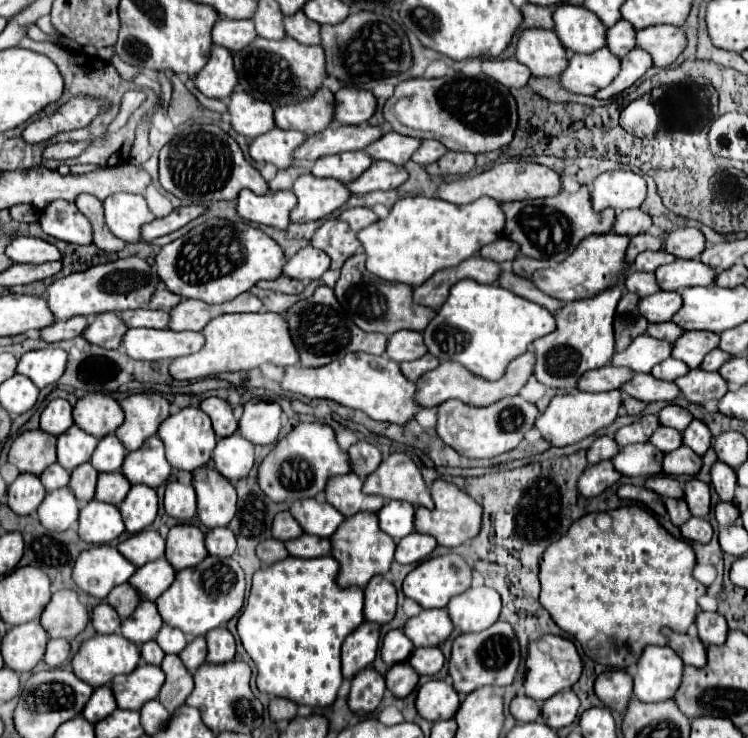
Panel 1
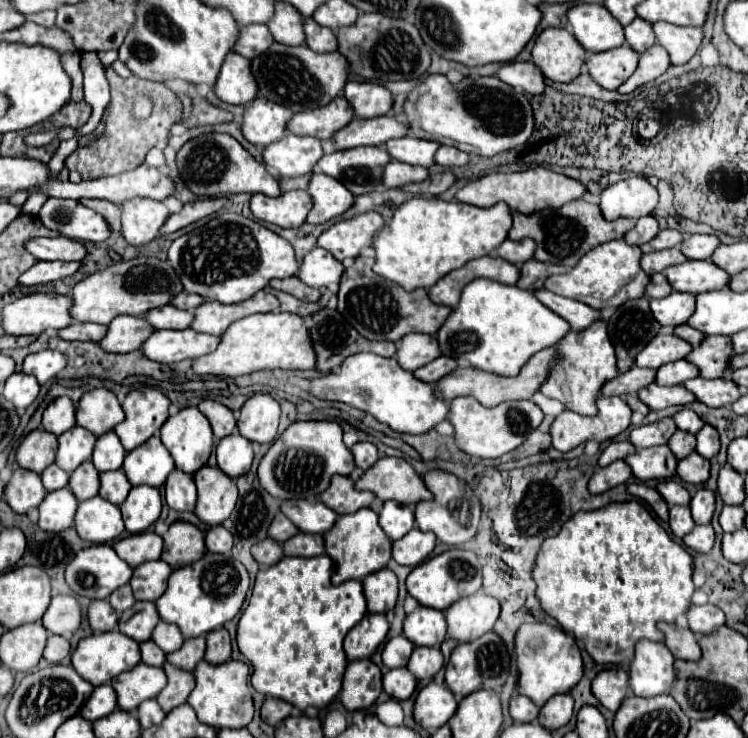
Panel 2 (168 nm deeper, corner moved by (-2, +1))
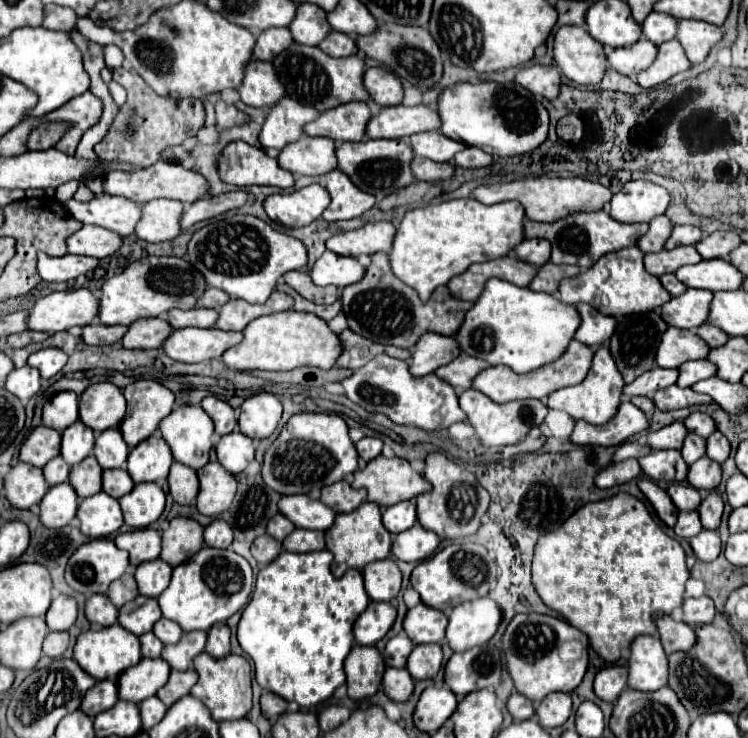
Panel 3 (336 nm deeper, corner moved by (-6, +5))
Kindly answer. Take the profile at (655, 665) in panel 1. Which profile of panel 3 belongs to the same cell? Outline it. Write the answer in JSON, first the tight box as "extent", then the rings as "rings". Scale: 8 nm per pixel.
{"extent":[628,635,668,691],"rings":[[[638,635],[628,659],[628,687],[656,691],[668,683],[668,657],[656,635]]]}

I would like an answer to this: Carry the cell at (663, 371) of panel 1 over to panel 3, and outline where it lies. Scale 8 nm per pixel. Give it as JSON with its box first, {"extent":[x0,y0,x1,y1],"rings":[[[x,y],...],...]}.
{"extent":[678,359,716,387],"rings":[[[708,359],[702,361],[688,361],[686,365],[682,365],[680,377],[678,377],[678,387],[692,387],[694,383],[714,377],[716,375],[716,365],[710,363]]]}

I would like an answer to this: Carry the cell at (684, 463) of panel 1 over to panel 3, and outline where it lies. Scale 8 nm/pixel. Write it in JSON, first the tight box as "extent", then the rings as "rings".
{"extent":[688,457,722,489],"rings":[[[708,457],[698,459],[694,465],[690,465],[688,471],[688,483],[696,489],[716,489],[722,481],[722,469],[716,461],[710,461]]]}

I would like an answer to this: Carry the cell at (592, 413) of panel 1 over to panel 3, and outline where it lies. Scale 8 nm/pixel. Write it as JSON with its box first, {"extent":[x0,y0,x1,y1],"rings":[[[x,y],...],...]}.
{"extent":[570,401,650,447],"rings":[[[624,401],[618,407],[616,417],[610,419],[606,425],[590,425],[586,421],[576,421],[570,441],[576,445],[618,447],[624,441],[628,441],[632,435],[638,435],[648,427],[650,421],[646,419],[646,415],[630,401]]]}

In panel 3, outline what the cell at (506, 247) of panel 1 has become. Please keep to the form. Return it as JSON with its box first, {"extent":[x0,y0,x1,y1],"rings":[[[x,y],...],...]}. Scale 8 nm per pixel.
{"extent":[514,239,550,267],"rings":[[[524,239],[520,245],[514,247],[514,255],[526,263],[532,263],[536,267],[550,261],[550,243],[546,239]]]}

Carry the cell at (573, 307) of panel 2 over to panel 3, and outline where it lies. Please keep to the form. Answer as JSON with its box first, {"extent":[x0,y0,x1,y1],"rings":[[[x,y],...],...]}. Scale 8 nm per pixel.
{"extent":[576,303,618,347],"rings":[[[580,303],[576,307],[582,315],[582,325],[576,331],[576,339],[580,343],[586,343],[588,347],[604,345],[612,337],[618,321],[614,317],[606,317],[606,315],[598,313],[594,307],[590,307],[586,303]]]}

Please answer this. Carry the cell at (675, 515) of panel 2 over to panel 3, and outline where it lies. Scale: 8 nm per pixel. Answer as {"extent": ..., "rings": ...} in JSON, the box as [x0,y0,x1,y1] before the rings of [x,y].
{"extent":[674,513,702,539],"rings":[[[680,513],[678,515],[678,521],[676,521],[676,527],[674,527],[674,533],[682,539],[690,539],[694,535],[698,535],[702,531],[702,525],[700,525],[700,517],[698,513]]]}

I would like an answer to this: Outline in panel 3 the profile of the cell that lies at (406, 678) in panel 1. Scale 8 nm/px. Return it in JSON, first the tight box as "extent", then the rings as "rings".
{"extent":[382,669,414,701],"rings":[[[386,669],[382,689],[392,701],[408,701],[414,691],[414,681],[406,669]]]}

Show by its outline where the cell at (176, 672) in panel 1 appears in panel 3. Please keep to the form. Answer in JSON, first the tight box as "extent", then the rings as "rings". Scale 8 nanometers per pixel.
{"extent":[156,667,198,707],"rings":[[[192,667],[186,669],[186,671],[176,671],[176,669],[172,669],[168,683],[166,683],[156,695],[158,695],[160,701],[166,703],[166,707],[170,707],[174,701],[178,701],[180,697],[188,695],[196,681],[198,681],[198,673],[196,673]]]}

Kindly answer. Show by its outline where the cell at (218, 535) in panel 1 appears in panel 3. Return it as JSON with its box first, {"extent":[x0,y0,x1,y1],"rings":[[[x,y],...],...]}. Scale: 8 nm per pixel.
{"extent":[204,519,232,549],"rings":[[[216,519],[204,529],[204,541],[208,547],[216,549],[228,549],[232,545],[232,529],[226,525],[226,521]]]}

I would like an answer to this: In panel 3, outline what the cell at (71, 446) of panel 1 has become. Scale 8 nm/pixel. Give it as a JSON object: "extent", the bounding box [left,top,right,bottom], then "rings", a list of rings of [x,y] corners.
{"extent":[60,421,94,465],"rings":[[[76,421],[62,433],[60,455],[68,465],[76,465],[92,453],[92,445],[94,445],[94,431],[86,427],[82,421]]]}

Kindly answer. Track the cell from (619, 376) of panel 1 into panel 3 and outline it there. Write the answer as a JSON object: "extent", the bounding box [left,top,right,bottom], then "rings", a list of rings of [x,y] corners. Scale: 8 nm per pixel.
{"extent":[624,367,678,397],"rings":[[[654,367],[650,371],[646,371],[642,377],[638,377],[634,383],[624,387],[626,395],[644,395],[644,397],[652,397],[656,391],[666,389],[670,385],[674,385],[678,379],[678,369],[662,369],[662,367]]]}

